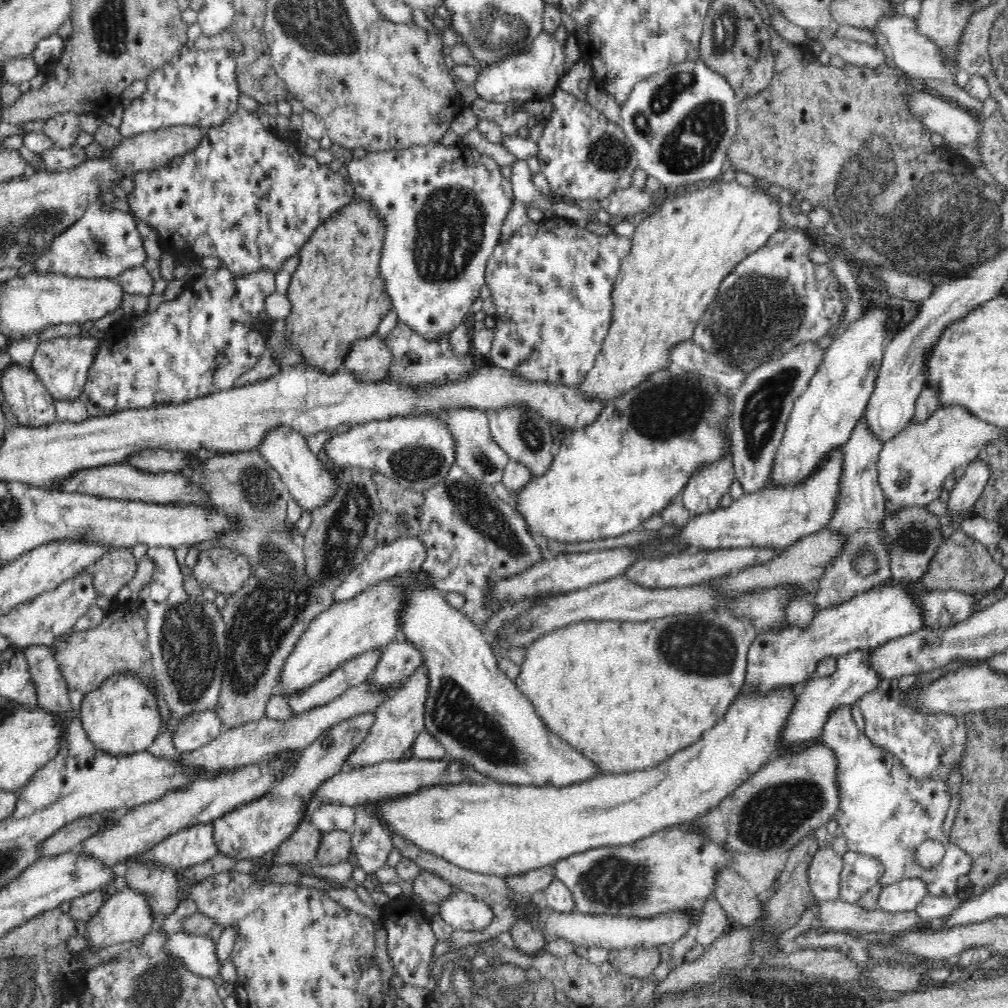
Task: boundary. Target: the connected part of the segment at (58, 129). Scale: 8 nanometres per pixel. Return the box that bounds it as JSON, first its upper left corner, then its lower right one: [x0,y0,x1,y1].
[44,112,82,147]

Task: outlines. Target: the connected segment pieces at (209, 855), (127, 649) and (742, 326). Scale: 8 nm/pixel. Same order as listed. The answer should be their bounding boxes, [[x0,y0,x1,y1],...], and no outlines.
[[150,823,218,873],[55,608,158,694],[693,229,844,374]]

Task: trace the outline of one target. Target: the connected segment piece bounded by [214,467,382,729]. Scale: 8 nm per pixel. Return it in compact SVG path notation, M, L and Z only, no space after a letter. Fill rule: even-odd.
M347 467L337 476L339 485L335 495L321 507L313 508L311 525L303 534L304 574L280 580L261 579L256 574L244 582L244 586L225 600L221 614L227 634L225 665L221 678L221 689L214 710L221 719L224 729L242 726L265 716L268 700L273 695L279 671L288 658L299 635L308 623L327 610L333 603L332 594L342 580L376 548L376 531L382 510L380 497L374 484L374 472L370 469Z

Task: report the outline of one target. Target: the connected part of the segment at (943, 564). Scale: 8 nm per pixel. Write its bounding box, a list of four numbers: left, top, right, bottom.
[918,530,1005,595]

